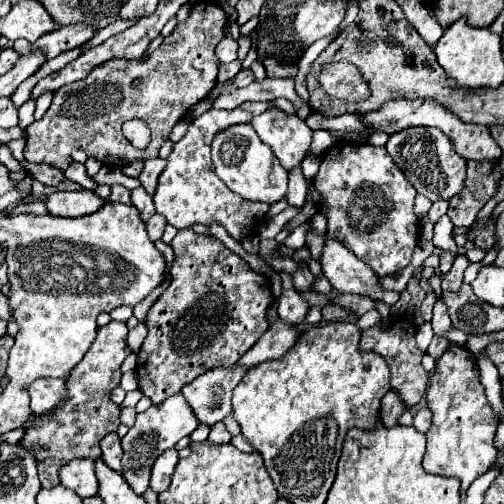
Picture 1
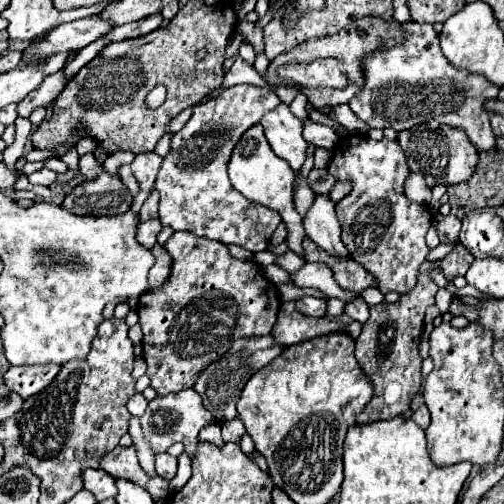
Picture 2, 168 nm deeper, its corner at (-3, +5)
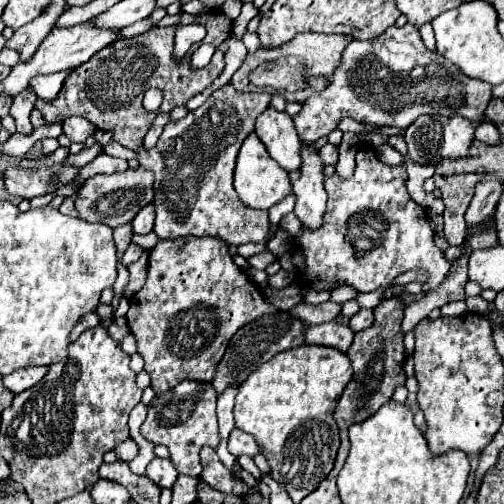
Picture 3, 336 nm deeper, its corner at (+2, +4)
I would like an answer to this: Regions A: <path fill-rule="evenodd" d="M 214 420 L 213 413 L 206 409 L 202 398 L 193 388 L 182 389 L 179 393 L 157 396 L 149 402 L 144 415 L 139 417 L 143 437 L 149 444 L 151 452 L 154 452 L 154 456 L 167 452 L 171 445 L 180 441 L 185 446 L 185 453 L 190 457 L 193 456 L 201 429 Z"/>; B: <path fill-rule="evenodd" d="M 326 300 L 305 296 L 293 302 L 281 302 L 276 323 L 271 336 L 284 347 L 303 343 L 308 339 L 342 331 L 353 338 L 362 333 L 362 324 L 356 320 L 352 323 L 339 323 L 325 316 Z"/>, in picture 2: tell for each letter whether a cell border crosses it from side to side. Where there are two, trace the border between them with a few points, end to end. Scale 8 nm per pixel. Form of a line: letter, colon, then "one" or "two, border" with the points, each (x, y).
A: one
B: two, border (293, 301), (294, 307), (303, 314), (315, 317), (324, 316)

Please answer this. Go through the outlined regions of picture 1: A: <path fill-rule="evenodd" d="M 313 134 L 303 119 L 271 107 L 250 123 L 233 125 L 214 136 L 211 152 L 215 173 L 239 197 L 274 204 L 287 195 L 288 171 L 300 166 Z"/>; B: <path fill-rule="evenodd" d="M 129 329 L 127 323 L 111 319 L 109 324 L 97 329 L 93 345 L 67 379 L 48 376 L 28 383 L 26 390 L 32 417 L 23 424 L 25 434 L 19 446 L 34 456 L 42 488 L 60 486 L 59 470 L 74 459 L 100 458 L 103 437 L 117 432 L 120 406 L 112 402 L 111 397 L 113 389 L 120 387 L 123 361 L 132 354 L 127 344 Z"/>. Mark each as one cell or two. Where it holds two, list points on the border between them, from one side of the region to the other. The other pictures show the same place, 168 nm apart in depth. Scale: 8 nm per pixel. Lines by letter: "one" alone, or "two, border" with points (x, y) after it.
A: two, border (250, 123), (258, 137), (269, 146), (278, 162), (288, 170)
B: two, border (64, 379), (65, 395), (50, 410), (32, 415)

